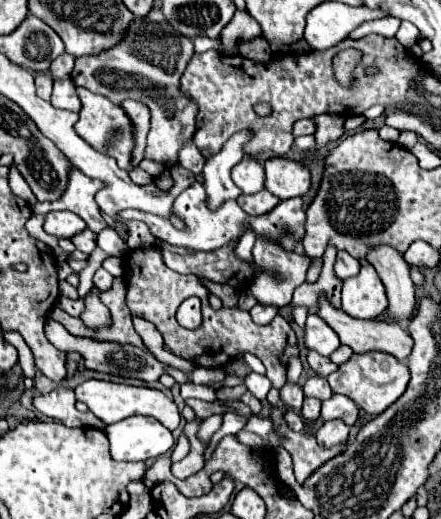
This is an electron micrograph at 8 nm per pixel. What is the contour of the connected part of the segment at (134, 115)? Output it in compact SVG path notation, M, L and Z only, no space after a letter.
M124 101L122 105L124 113L132 121L134 127L134 151L132 151L132 167L138 167L140 161L144 159L144 149L146 149L146 135L150 129L150 113L146 105L140 105L138 101Z

